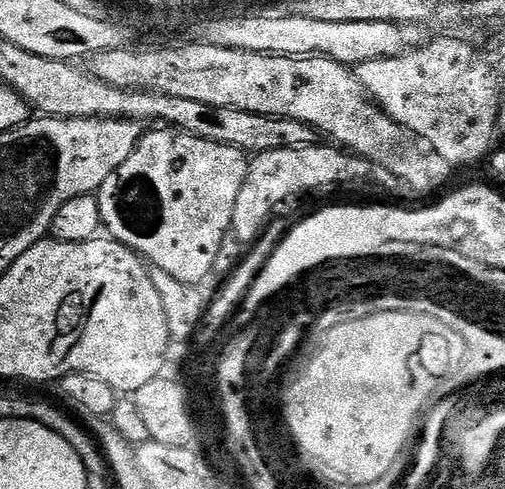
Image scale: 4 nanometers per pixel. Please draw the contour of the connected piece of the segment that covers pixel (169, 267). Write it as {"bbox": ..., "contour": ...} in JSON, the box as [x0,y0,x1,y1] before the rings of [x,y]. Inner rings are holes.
{"bbox":[97,127,250,286],"contour":[[[169,127],[154,129],[157,129],[154,133],[142,136],[127,163],[119,166],[97,190],[101,223],[112,240],[124,243],[152,268],[167,271],[179,283],[200,286],[214,272],[223,237],[232,230],[235,199],[239,199],[250,158],[235,147],[192,137],[189,133]]]}

